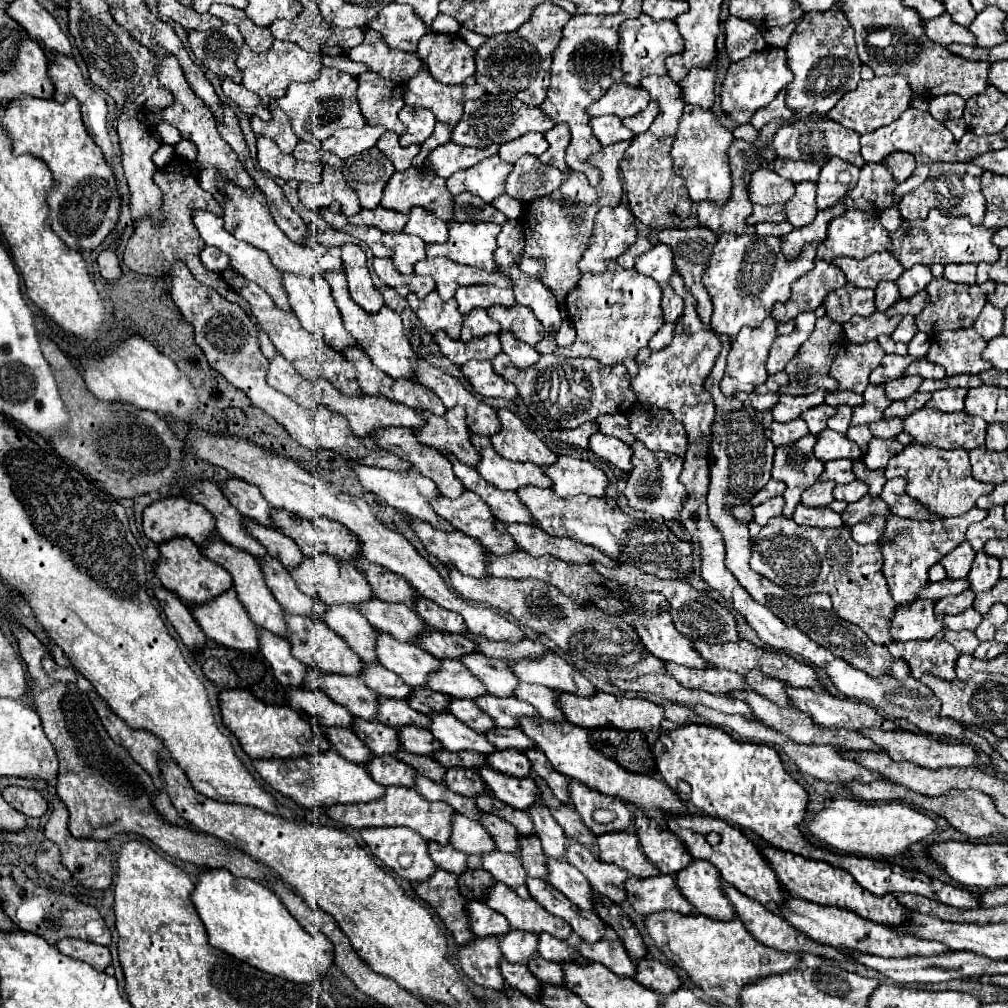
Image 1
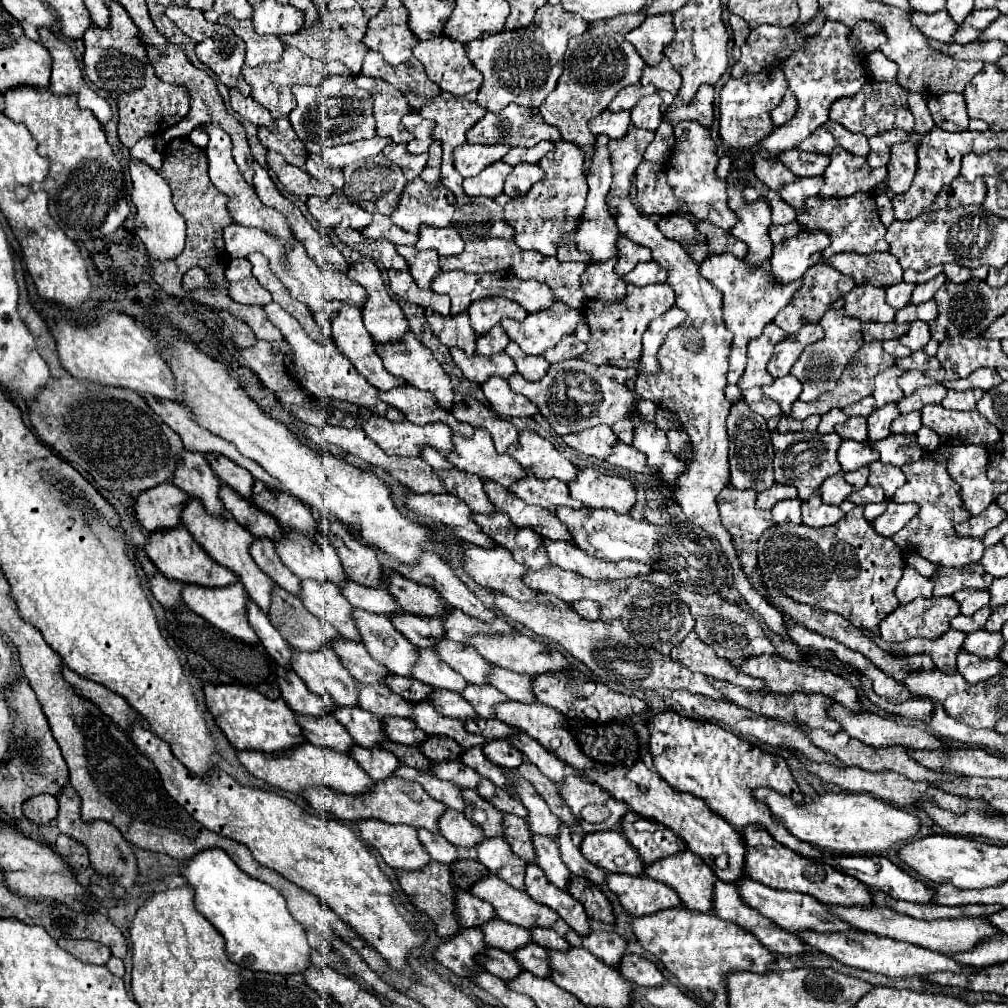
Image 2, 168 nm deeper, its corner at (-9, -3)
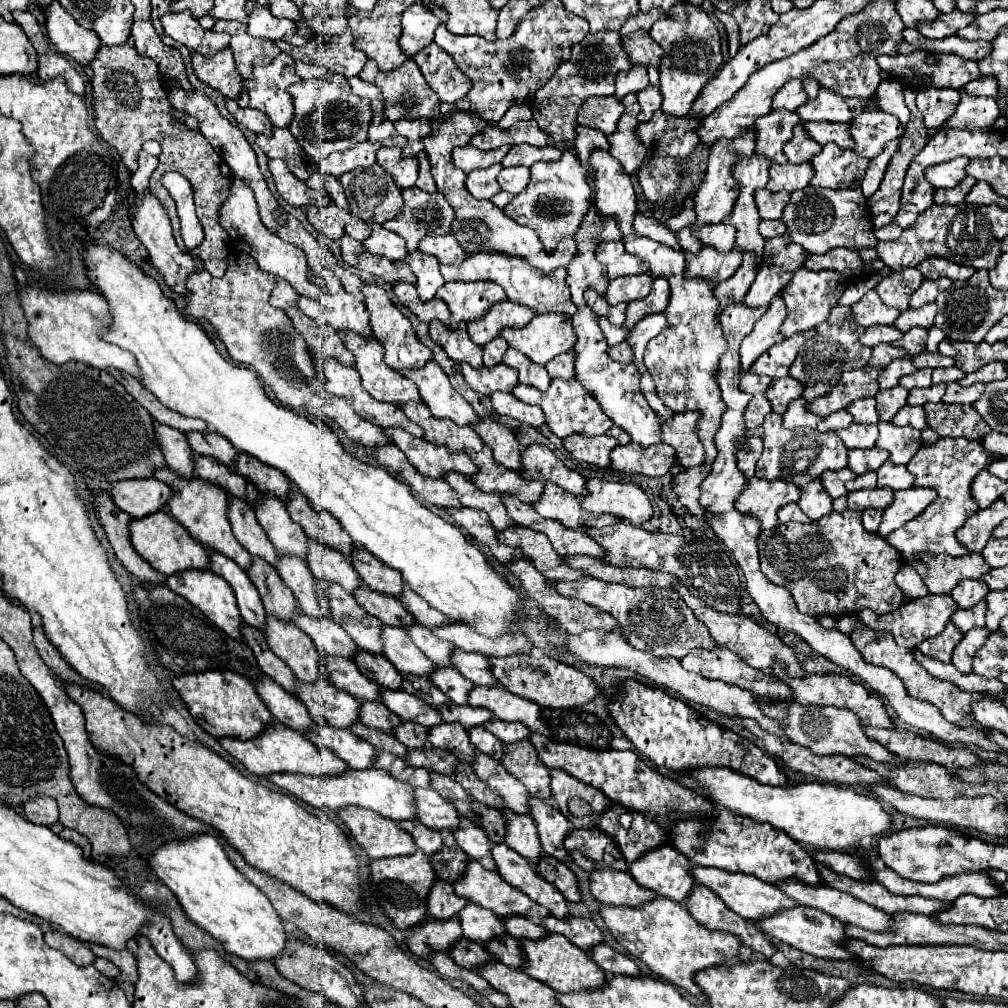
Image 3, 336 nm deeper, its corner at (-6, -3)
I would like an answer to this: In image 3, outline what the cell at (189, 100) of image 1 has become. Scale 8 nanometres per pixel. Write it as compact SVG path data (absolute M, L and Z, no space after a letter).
M234 178L232 188L230 188L230 196L224 202L224 206L220 208L220 226L228 232L232 246L238 248L238 250L242 250L242 252L246 252L246 254L250 254L264 272L270 272L270 274L274 274L274 276L290 282L290 286L300 296L306 296L310 300L322 298L322 288L316 286L308 278L308 262L306 262L306 256L302 254L302 250L298 250L296 246L280 240L276 234L272 234L262 224L260 214L258 214L258 204L256 204L254 192L244 182L240 182L238 178Z

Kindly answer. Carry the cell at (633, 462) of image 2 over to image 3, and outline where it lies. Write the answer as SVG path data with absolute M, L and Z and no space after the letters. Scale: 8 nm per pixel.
M634 442L626 446L616 446L610 454L612 468L624 474L644 474L644 476L664 476L676 460L672 446L658 442L658 446L638 446Z

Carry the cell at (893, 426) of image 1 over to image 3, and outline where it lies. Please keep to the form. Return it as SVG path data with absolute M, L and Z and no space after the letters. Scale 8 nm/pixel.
M904 406L902 410L898 410L898 414L894 416L892 424L896 426L912 426L918 430L926 428L926 412L922 406Z

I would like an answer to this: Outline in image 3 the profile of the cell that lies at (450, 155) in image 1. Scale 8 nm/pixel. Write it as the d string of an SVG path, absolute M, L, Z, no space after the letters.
M468 144L468 146L452 150L452 162L456 168L460 168L468 174L476 168L488 168L492 164L502 162L502 158L508 154L508 150L510 150L510 146L500 146L490 152L482 152L482 150L476 150L472 144Z

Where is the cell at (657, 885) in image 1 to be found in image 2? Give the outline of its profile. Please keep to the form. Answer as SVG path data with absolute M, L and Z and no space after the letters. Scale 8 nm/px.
M609 874L609 888L619 896L621 906L631 916L647 916L663 908L681 906L677 892L657 882L649 876L627 876L627 874Z

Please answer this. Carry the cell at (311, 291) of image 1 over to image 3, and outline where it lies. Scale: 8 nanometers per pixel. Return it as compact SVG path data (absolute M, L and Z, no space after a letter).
M346 332L344 334L344 344L346 348L354 354L356 358L356 370L362 378L362 386L364 390L374 396L376 400L382 400L382 402L388 402L388 404L394 404L394 406L404 406L406 402L422 402L420 394L418 394L418 388L412 380L408 380L406 376L402 376L400 372L394 372L386 366L384 362L384 350L382 346L372 338L372 340L362 340L362 336L354 334L354 332Z

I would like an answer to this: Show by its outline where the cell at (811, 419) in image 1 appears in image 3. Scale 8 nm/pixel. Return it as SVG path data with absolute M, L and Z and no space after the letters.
M838 410L838 412L834 412L834 414L830 414L828 418L824 418L824 420L820 420L820 424L818 424L818 430L820 432L830 432L830 430L840 430L840 428L846 428L846 426L850 426L852 424L852 414L848 412L848 410Z

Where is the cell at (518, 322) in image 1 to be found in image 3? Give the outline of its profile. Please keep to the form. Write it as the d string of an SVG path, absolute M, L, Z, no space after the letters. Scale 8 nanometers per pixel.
M536 314L530 324L506 328L500 336L538 366L546 366L552 358L574 348L572 318L566 314Z

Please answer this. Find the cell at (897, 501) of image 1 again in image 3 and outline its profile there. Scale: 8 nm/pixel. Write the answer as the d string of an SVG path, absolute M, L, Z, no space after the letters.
M940 438L934 446L922 446L922 450L918 450L918 454L910 460L908 470L916 474L914 486L934 488L938 492L938 498L920 514L920 518L914 518L906 526L898 528L886 540L904 558L910 558L918 552L950 554L950 556L966 554L964 546L956 540L954 532L972 514L972 506L978 506L970 494L970 484L978 476L978 472L988 470L988 464L992 460L996 458L984 450L982 442L970 442L966 438Z

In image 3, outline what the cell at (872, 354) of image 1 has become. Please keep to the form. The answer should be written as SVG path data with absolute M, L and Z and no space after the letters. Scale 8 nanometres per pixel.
M858 368L858 370L850 370L848 374L842 374L840 384L832 392L810 402L808 410L818 414L820 418L826 418L832 412L846 408L858 398L876 396L878 374L880 374L880 368Z

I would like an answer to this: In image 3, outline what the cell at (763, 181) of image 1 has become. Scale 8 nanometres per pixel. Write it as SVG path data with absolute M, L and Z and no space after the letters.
M772 110L756 122L756 154L770 158L772 162L788 162L782 152L784 144L790 140L792 128L800 122L794 112Z

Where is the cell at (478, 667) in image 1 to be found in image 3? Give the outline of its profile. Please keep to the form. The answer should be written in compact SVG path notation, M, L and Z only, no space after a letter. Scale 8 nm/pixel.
M414 624L412 628L406 628L410 640L438 666L450 666L450 652L454 646L450 646L450 642L442 642L440 638L436 638L430 630L426 630L424 626Z

